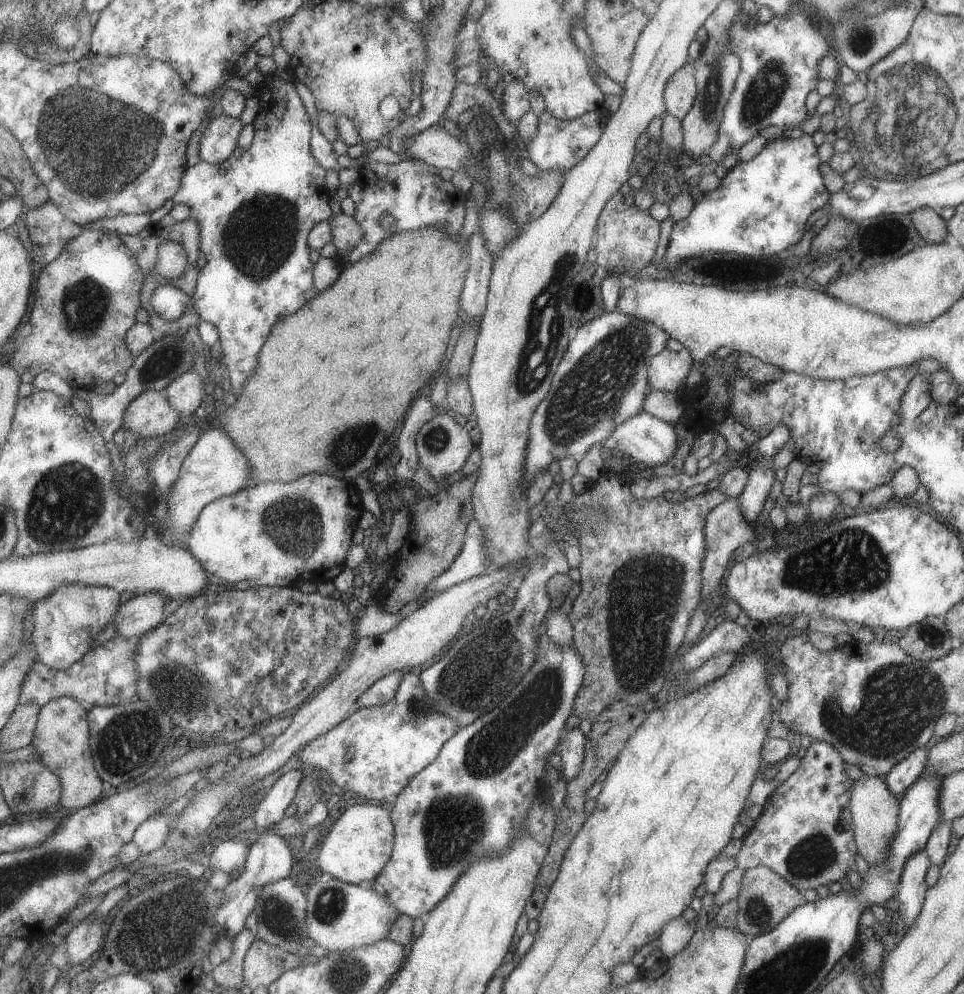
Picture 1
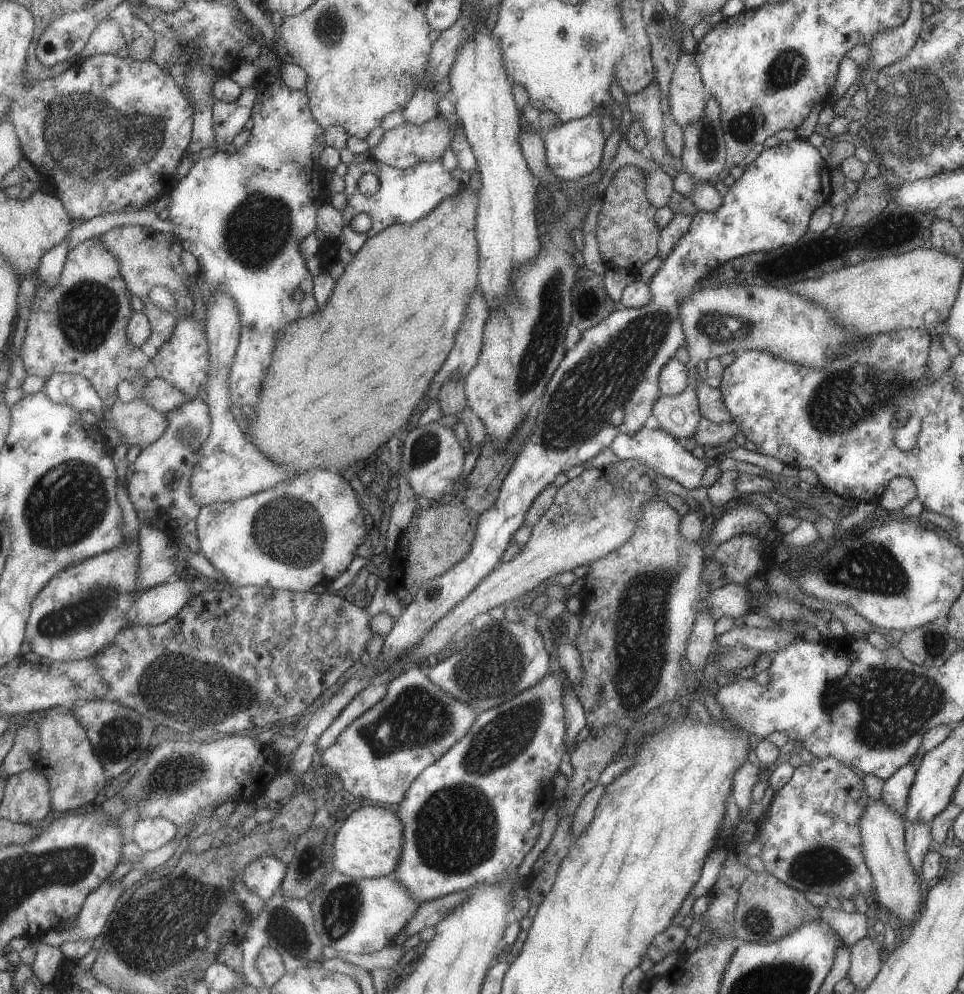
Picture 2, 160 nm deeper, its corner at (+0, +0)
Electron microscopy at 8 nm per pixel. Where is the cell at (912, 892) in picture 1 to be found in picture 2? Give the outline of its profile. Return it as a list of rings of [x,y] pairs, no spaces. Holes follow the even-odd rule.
[[[904,821],[904,847],[913,870],[920,880],[921,863],[931,844],[930,823]]]

